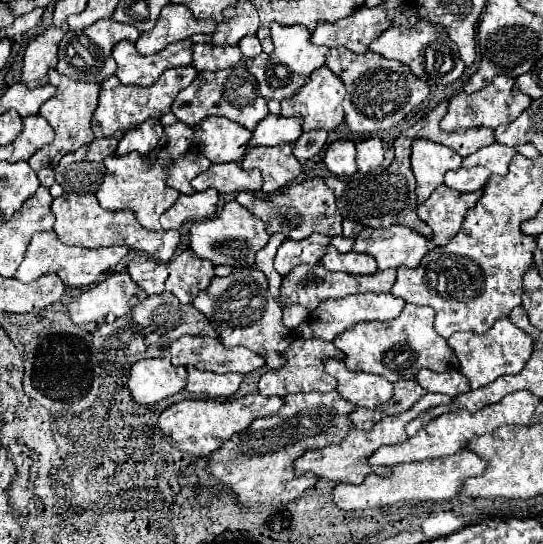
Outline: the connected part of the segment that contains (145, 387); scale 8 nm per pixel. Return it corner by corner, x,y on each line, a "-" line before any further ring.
140,359
132,363
128,389
138,405
154,405
186,387
186,367
174,367
168,359

